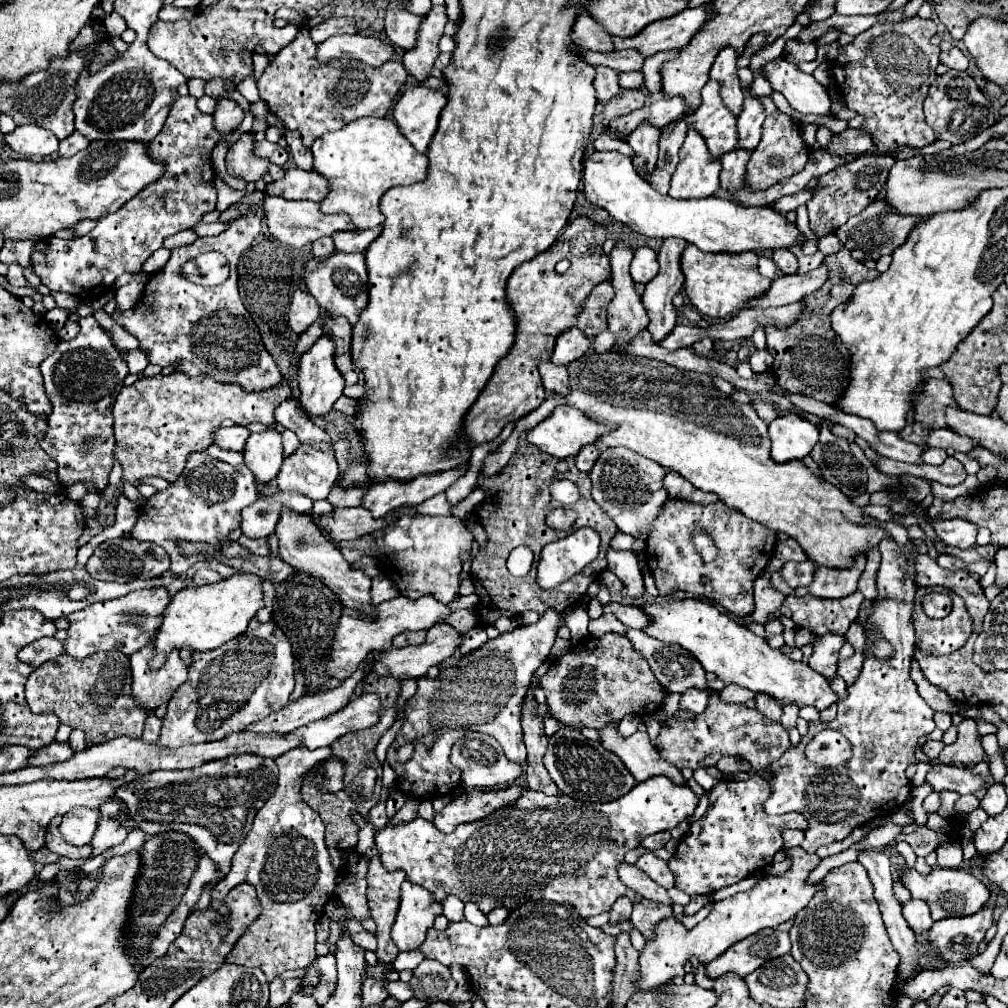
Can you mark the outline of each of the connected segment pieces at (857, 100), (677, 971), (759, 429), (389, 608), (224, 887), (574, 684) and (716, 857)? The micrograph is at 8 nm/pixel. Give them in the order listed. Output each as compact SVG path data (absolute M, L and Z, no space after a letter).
M919 17L897 25L877 25L877 29L857 35L851 45L841 47L833 63L833 79L839 93L847 107L863 117L861 129L873 137L875 147L883 153L893 147L921 149L935 141L933 129L923 119L923 101L939 65L939 47L931 45L935 33L937 25Z
M799 847L787 849L787 853L793 859L793 865L783 875L765 875L751 891L737 893L729 899L717 901L711 913L691 931L685 931L685 927L675 921L675 917L669 917L657 925L655 939L645 943L645 949L639 955L641 965L641 981L637 983L641 991L655 989L659 985L669 983L675 975L685 975L683 965L689 961L691 955L697 955L697 959L705 965L705 961L713 961L713 957L719 957L729 945L765 929L765 927L777 927L789 919L793 919L809 901L811 897L823 887L821 883L809 885L809 873L819 865L817 855L809 855Z
M589 349L585 357L573 361L573 365L567 369L571 393L565 399L569 401L569 407L581 409L593 421L617 425L613 433L597 441L599 449L623 445L647 459L657 461L659 465L685 477L697 489L715 493L727 507L737 509L767 529L789 535L815 563L833 569L851 569L859 555L867 557L871 549L879 547L883 539L891 537L883 527L879 527L877 519L865 515L859 505L849 501L837 487L829 485L811 469L807 469L803 461L793 459L787 463L775 463L769 455L769 433L763 429L765 421L751 405L739 403L733 397L721 393L713 385L711 375L681 371L673 365L629 353L611 351L597 355L593 349Z
M397 597L393 601L381 603L377 607L377 617L373 621L367 619L357 619L357 617L347 617L343 615L339 619L331 649L327 653L327 665L325 671L331 679L347 679L351 673L355 673L361 663L367 659L369 653L379 653L391 647L391 641L395 635L403 631L417 631L417 629L431 629L437 625L437 619L443 615L449 615L449 607L441 605L439 601L433 601L433 597L421 597L421 601L409 601L405 597Z
M321 747L315 751L291 749L275 759L279 767L277 789L255 815L249 835L233 857L229 875L211 889L209 907L219 913L219 921L227 921L231 913L225 907L227 893L241 883L255 887L261 903L261 915L251 921L225 961L261 969L267 983L287 969L303 969L315 961L315 923L321 919L325 903L329 903L329 899L335 895L337 873L325 847L325 827L321 825L317 813L305 805L299 793L303 775L309 773L319 761L327 759L329 749L331 747Z
M605 635L579 643L567 655L553 661L541 677L549 711L565 729L601 729L607 723L619 723L627 713L645 717L661 709L665 691L657 685L647 661L635 653L627 637Z
M755 773L747 781L723 779L709 791L707 813L691 823L689 833L679 841L675 857L669 861L677 889L687 895L711 895L721 887L733 885L771 863L773 855L783 847L783 829L807 829L801 813L767 815L761 809L765 797L769 797L769 785Z

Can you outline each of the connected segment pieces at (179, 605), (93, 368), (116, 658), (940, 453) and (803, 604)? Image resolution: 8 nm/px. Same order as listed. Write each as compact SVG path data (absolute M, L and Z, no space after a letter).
M237 573L229 579L223 579L213 585L205 587L187 587L181 589L169 603L163 625L159 629L159 635L153 643L155 655L149 661L151 669L159 669L167 655L173 649L191 649L193 653L201 651L213 651L221 647L223 643L231 641L233 637L245 633L247 623L255 617L255 613L263 607L263 591L257 577L249 577L245 573Z
M81 317L79 319L81 331L73 341L61 341L53 355L49 355L41 363L41 375L45 379L45 391L51 399L53 413L47 417L49 431L39 441L39 447L59 465L57 477L59 483L69 487L73 483L83 483L87 487L87 493L101 493L109 485L109 473L113 469L113 449L115 449L115 437L113 437L113 415L111 407L117 399L117 393L123 389L123 379L129 375L127 363L119 355L119 351L111 345L111 339L105 335L103 327L95 321L95 317Z
M117 651L93 653L83 661L59 655L37 667L25 685L25 697L33 713L55 713L61 725L81 729L87 747L101 745L117 737L139 739L147 713L137 709L131 695L129 657Z
M927 449L923 453L923 461L927 465L941 465L947 459L947 451L945 449Z
M855 591L843 599L821 599L815 595L789 595L785 605L793 613L793 621L797 627L807 627L815 635L823 633L841 633L845 635L849 625L857 619L857 611L863 603L863 593Z

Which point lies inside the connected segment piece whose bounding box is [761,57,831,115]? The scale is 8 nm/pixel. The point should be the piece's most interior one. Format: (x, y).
(801, 90)

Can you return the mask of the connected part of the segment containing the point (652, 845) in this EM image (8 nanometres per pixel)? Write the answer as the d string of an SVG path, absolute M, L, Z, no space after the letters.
M661 831L661 833L657 833L657 835L649 835L641 845L645 847L645 849L661 849L661 847L665 847L665 843L671 839L671 833L669 831Z

